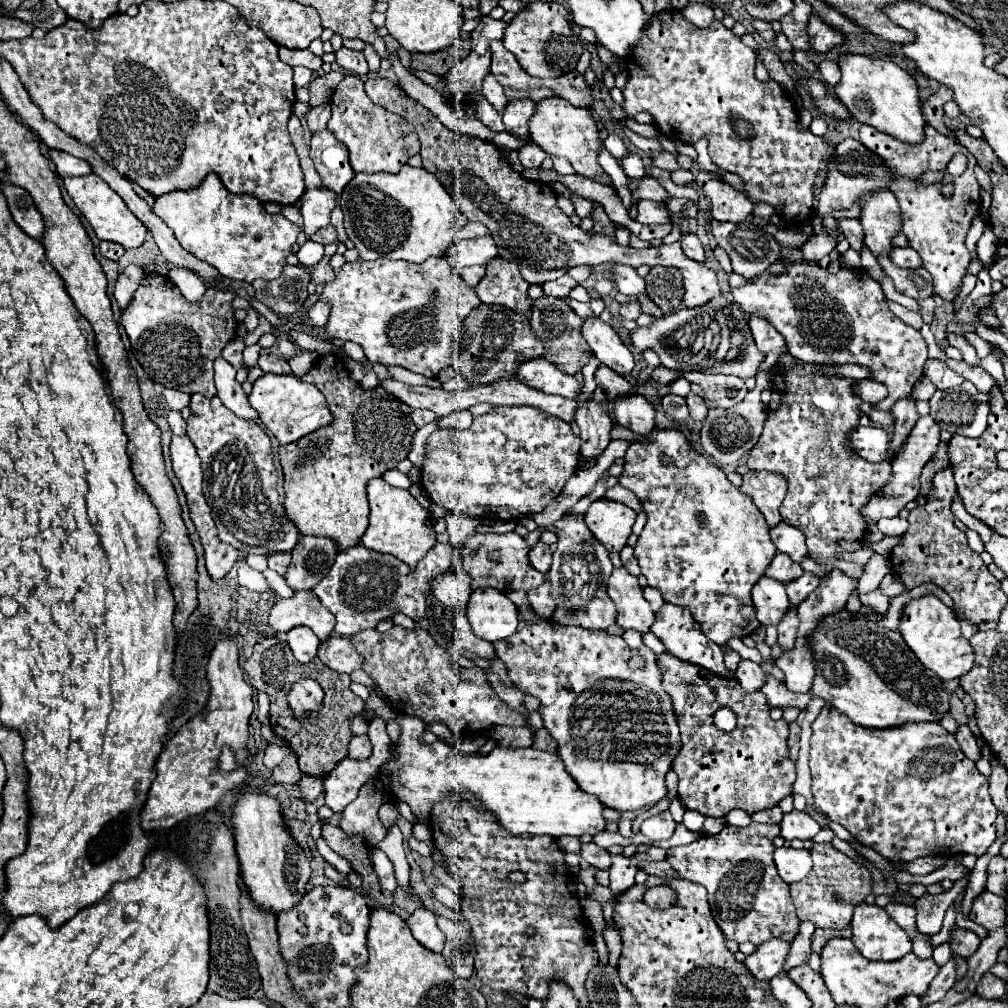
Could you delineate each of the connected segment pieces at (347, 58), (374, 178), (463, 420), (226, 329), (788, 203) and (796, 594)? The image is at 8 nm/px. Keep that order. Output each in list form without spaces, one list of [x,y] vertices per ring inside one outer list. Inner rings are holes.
[[[342,48],[342,50],[336,52],[336,62],[346,72],[354,72],[354,74],[360,74],[360,76],[368,74],[368,66],[366,66],[366,60],[364,60],[362,52]]]
[[[404,164],[398,174],[356,174],[340,194],[340,208],[344,212],[344,228],[348,238],[354,242],[354,248],[360,252],[362,260],[390,258],[390,260],[408,260],[422,262],[430,256],[444,256],[450,244],[456,242],[456,232],[466,224],[462,212],[438,178],[424,168],[412,168]]]
[[[462,410],[462,412],[454,412],[450,416],[444,416],[442,420],[438,420],[438,426],[444,426],[444,428],[468,428],[472,424],[472,414],[468,410]]]
[[[146,274],[130,304],[122,310],[120,322],[132,342],[136,360],[158,386],[190,390],[190,394],[194,386],[206,386],[202,394],[212,398],[216,396],[214,360],[238,336],[232,300],[234,292],[210,284],[200,302],[190,304],[166,276]]]
[[[678,10],[654,14],[644,34],[634,44],[630,56],[624,60],[628,82],[622,88],[622,108],[626,116],[634,118],[638,112],[648,112],[660,134],[686,144],[694,144],[706,136],[712,162],[726,172],[738,174],[750,190],[752,202],[768,202],[788,222],[804,222],[812,212],[814,180],[818,168],[824,162],[828,144],[810,130],[798,130],[796,108],[780,84],[756,80],[756,52],[744,46],[742,40],[734,36],[732,30],[728,30],[722,22],[714,20],[710,28],[704,30],[694,28],[694,24],[690,24]]]
[[[804,572],[802,578],[792,580],[790,584],[786,584],[786,592],[788,592],[790,602],[792,602],[794,606],[798,606],[802,600],[806,600],[806,596],[808,596],[814,588],[818,588],[818,584],[820,584],[820,578],[818,578],[818,576],[810,574],[810,572]]]

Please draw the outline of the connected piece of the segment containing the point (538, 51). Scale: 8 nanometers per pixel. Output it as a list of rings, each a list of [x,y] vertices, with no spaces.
[[[530,2],[526,4],[506,26],[502,36],[504,46],[516,56],[518,64],[530,74],[538,78],[556,78],[562,76],[578,64],[584,44],[578,36],[574,36],[568,20],[568,10],[560,2]]]

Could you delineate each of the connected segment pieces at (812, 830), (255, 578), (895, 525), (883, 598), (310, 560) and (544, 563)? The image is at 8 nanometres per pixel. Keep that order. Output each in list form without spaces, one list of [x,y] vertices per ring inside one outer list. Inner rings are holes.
[[[792,810],[790,814],[784,814],[782,822],[780,822],[780,836],[784,840],[810,840],[820,832],[820,826],[816,820],[812,820],[806,812],[798,812]]]
[[[244,560],[238,564],[238,582],[240,586],[248,588],[248,590],[254,590],[254,592],[266,592],[270,590],[264,576],[256,570],[252,570]]]
[[[896,516],[896,518],[882,518],[878,520],[878,528],[884,532],[884,536],[902,536],[908,528],[908,520]]]
[[[874,590],[874,592],[866,592],[866,594],[858,594],[862,606],[872,608],[878,616],[886,616],[886,610],[890,606],[890,598],[886,594],[882,594],[882,590]]]
[[[302,536],[292,550],[292,564],[286,572],[286,584],[292,590],[312,590],[332,568],[338,546],[330,538]]]
[[[538,542],[532,550],[530,550],[530,564],[532,568],[536,568],[540,574],[548,574],[550,564],[552,564],[552,552],[550,546],[546,546],[544,542]]]

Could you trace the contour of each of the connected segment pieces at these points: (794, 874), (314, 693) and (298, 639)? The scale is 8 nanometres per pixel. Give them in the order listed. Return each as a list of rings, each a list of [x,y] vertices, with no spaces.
[[[782,846],[774,852],[774,862],[776,862],[780,878],[788,884],[800,882],[812,868],[810,850],[804,850],[804,848],[796,850],[796,848]]]
[[[298,680],[288,694],[288,704],[294,710],[294,716],[298,718],[302,718],[302,714],[314,716],[314,712],[320,710],[322,706],[322,698],[324,698],[324,692],[318,686],[318,682]]]
[[[298,626],[298,628],[292,628],[292,630],[288,632],[288,646],[290,646],[294,658],[296,658],[298,662],[306,664],[306,662],[310,662],[312,658],[316,658],[320,640],[314,636],[314,632],[310,632],[310,628]]]

